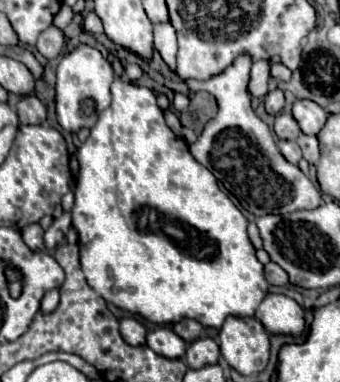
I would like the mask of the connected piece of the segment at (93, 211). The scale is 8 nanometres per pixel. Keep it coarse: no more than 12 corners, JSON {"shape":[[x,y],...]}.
{"shape":[[116,77],[76,151],[88,285],[156,325],[254,317],[248,219]]}

